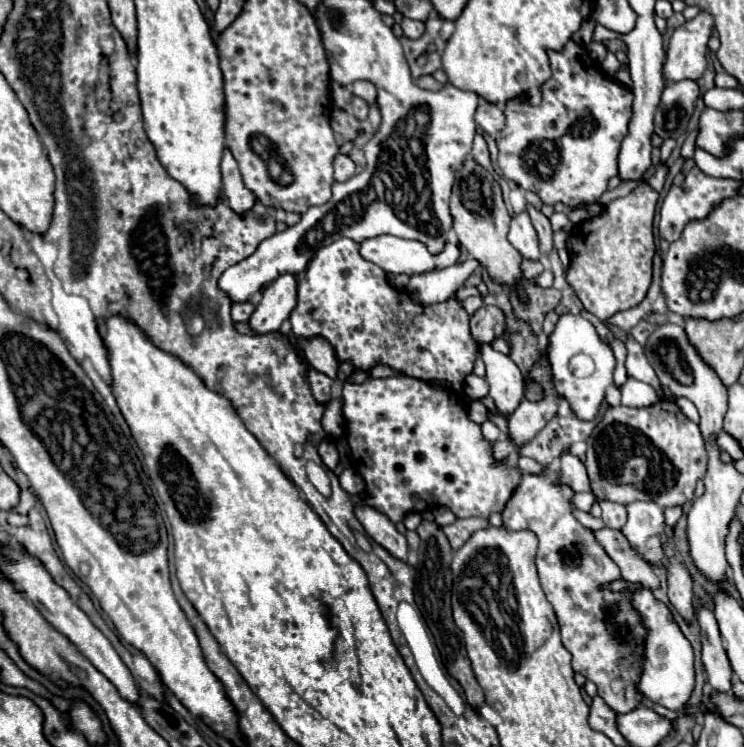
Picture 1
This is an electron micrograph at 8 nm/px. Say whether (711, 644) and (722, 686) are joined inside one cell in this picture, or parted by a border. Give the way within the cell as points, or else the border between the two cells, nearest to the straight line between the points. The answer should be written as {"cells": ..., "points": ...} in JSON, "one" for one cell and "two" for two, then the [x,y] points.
{"cells":"one","points":[[711,665]]}

